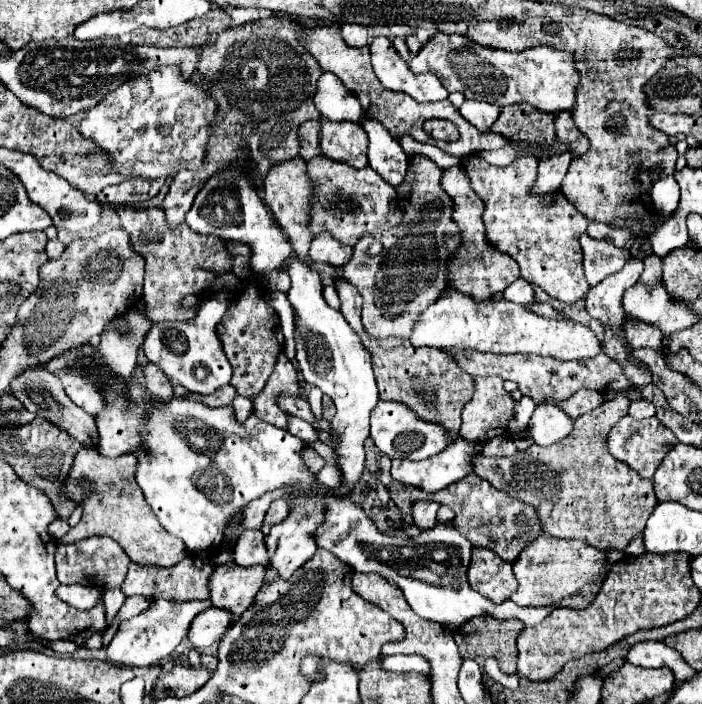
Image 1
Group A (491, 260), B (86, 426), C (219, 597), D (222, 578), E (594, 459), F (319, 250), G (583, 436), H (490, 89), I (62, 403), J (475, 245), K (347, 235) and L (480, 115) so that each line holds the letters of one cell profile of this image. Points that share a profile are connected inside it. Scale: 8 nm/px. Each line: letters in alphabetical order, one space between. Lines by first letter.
A J
B I
C D
E G
F
H
K
L

